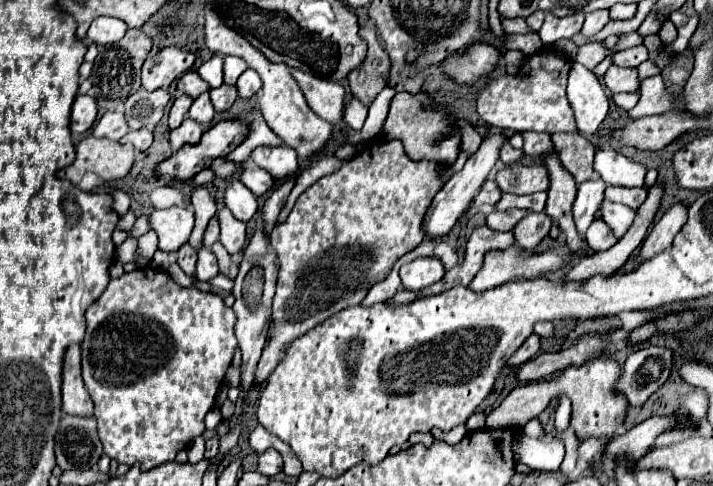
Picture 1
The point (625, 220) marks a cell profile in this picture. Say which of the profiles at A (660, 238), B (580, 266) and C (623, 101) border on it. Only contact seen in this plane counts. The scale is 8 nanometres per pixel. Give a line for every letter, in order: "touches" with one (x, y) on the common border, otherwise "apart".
A: apart
B: touches (631, 225)
C: apart

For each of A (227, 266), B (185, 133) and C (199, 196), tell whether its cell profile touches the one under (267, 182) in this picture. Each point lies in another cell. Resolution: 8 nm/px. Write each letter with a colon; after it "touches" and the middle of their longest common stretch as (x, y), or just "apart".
A: apart
B: apart
C: apart

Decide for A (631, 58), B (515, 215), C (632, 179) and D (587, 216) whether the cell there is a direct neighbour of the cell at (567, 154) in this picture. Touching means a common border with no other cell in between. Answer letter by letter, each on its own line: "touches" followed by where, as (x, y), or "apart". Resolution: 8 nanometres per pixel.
A: apart
B: apart
C: touches (592, 161)
D: touches (586, 180)

